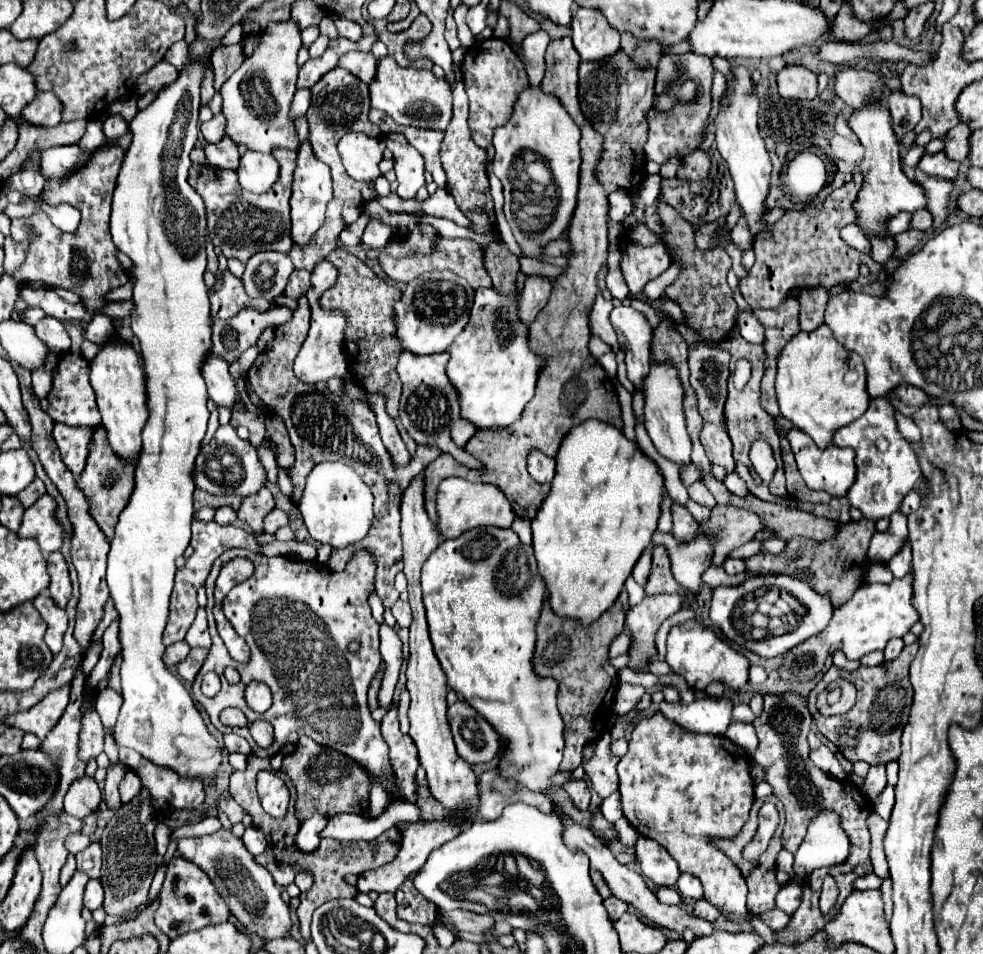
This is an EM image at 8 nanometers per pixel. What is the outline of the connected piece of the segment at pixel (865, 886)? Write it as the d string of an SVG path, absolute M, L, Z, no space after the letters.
M875 873L859 877L853 881L855 891L869 891L869 889L879 889L879 887L881 887L881 879Z

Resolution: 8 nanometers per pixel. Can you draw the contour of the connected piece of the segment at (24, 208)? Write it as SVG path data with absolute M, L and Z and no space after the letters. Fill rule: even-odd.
M27 199L27 201L21 203L21 205L9 203L9 205L3 209L3 213L5 213L7 217L11 217L11 219L15 219L15 217L27 217L27 215L31 215L33 211L37 211L37 199Z

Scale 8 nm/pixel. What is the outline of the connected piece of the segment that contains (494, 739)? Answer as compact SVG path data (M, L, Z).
M459 699L451 705L447 709L447 719L457 753L471 765L487 763L499 753L497 731L465 701Z

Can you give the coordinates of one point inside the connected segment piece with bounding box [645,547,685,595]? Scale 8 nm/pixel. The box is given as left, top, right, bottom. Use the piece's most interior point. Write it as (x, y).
(660, 581)

